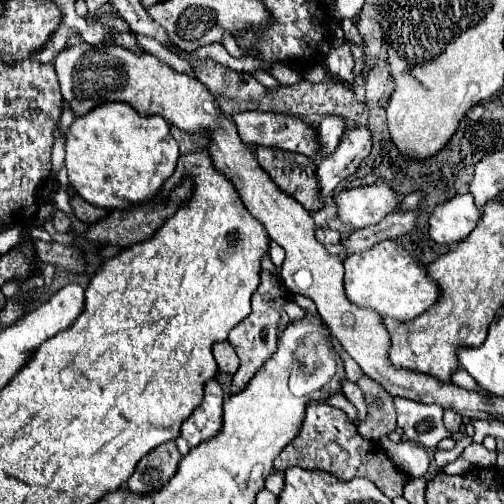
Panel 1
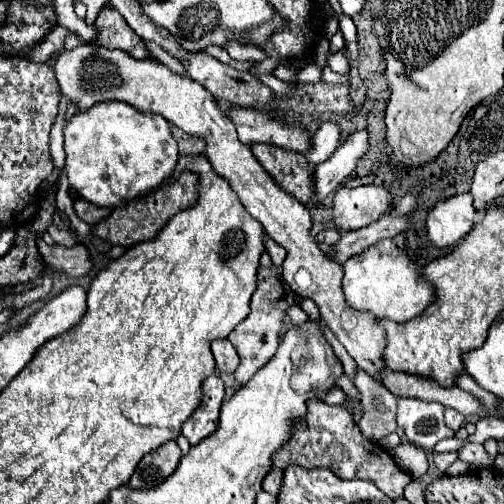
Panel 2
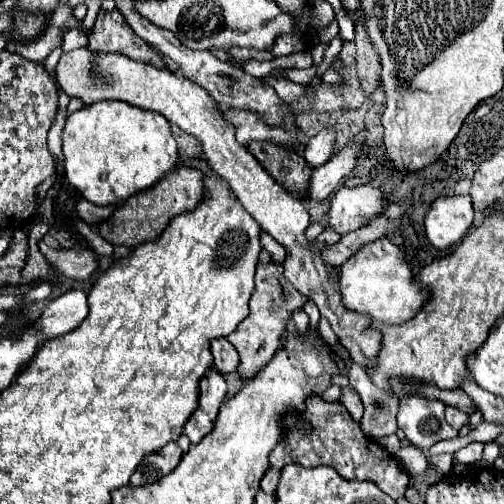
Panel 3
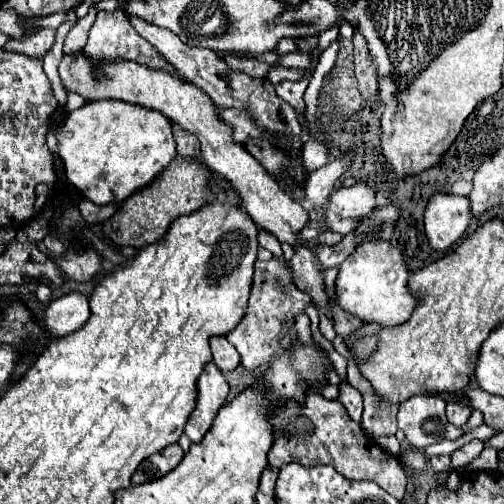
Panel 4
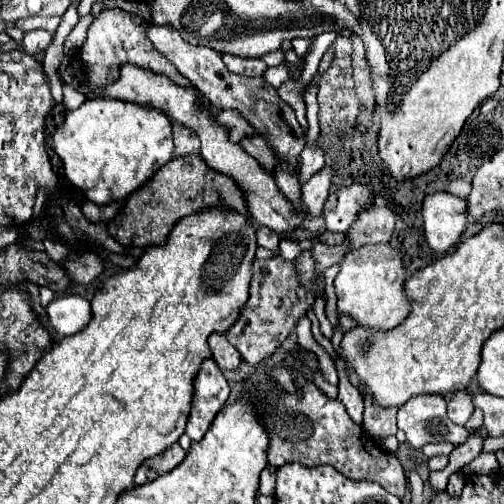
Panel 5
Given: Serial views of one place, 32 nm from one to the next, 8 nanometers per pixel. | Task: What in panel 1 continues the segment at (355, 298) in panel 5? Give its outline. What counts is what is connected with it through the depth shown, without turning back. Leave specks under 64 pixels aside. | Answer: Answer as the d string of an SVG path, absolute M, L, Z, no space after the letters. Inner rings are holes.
M382 240L370 250L348 256L344 260L344 268L344 290L348 300L360 308L372 308L382 318L406 322L420 316L432 306L432 302L438 300L436 282L432 282L426 270L394 240Z

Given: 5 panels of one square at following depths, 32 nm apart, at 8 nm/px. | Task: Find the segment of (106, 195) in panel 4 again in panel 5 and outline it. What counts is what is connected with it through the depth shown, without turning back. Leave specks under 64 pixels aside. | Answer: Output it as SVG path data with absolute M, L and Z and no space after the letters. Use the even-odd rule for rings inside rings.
M88 98L80 108L66 112L52 142L70 184L100 206L128 198L150 180L174 152L172 126L164 112L112 98Z

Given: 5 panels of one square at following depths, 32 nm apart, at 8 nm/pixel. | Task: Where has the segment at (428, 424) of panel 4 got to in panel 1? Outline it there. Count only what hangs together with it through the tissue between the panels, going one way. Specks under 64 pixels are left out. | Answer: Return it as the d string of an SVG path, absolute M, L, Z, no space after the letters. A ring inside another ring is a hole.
M396 398L394 402L396 402L398 426L404 430L404 436L410 442L434 450L440 440L452 436L452 432L442 422L444 414L442 406L424 404L408 398Z

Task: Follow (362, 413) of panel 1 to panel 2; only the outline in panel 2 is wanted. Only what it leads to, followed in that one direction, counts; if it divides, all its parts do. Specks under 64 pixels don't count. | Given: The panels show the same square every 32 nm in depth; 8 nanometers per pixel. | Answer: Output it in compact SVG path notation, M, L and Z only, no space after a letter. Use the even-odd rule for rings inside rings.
M343 374L342 376L336 378L335 382L336 385L340 387L347 396L354 398L356 402L360 402L360 393L358 389L352 384L349 377Z

